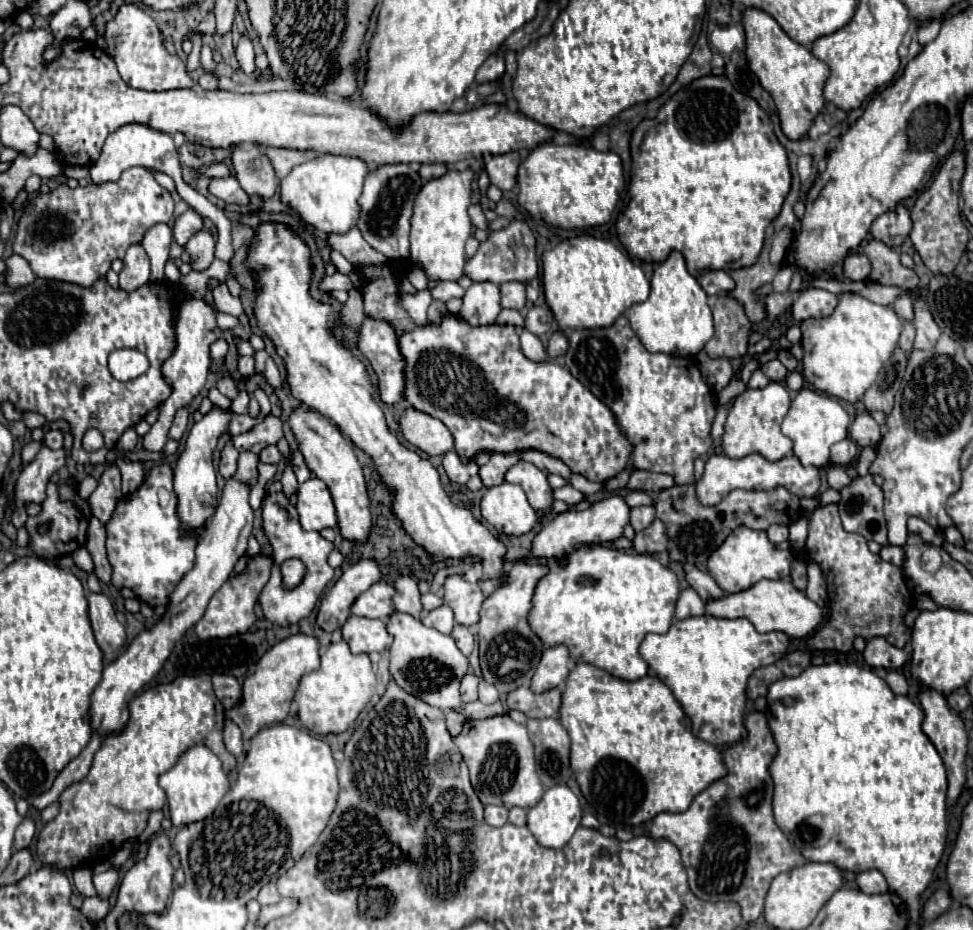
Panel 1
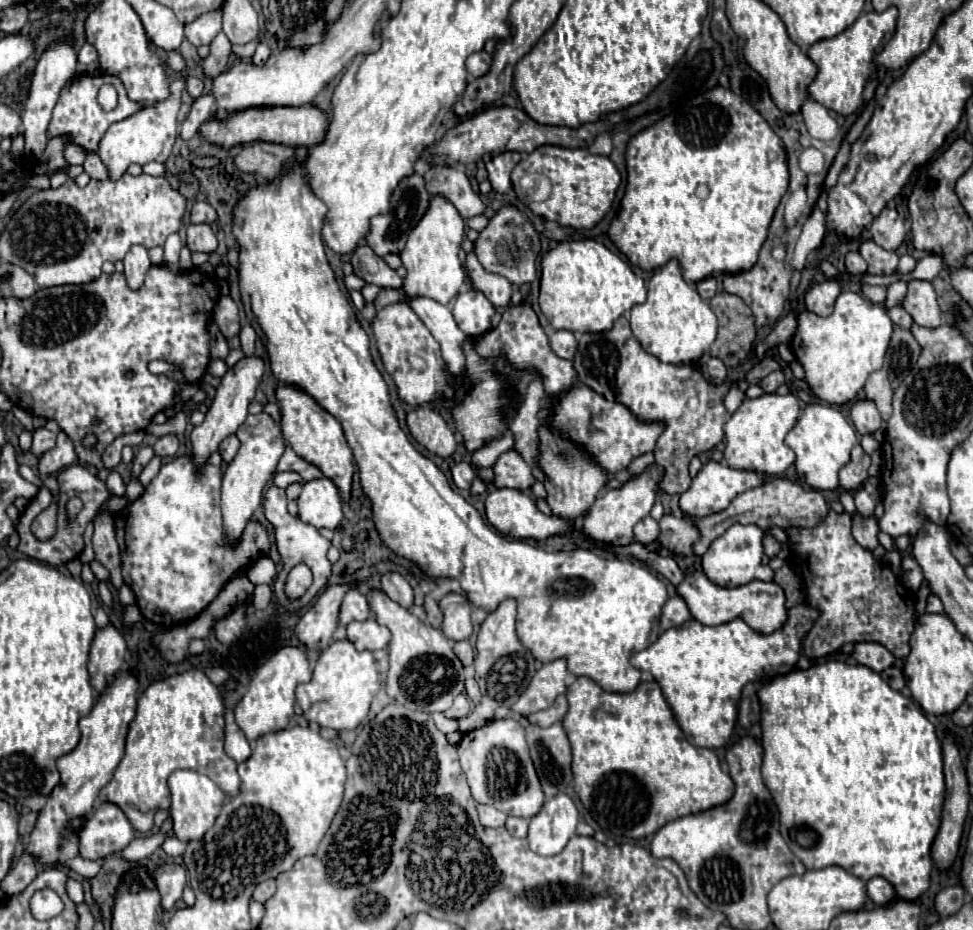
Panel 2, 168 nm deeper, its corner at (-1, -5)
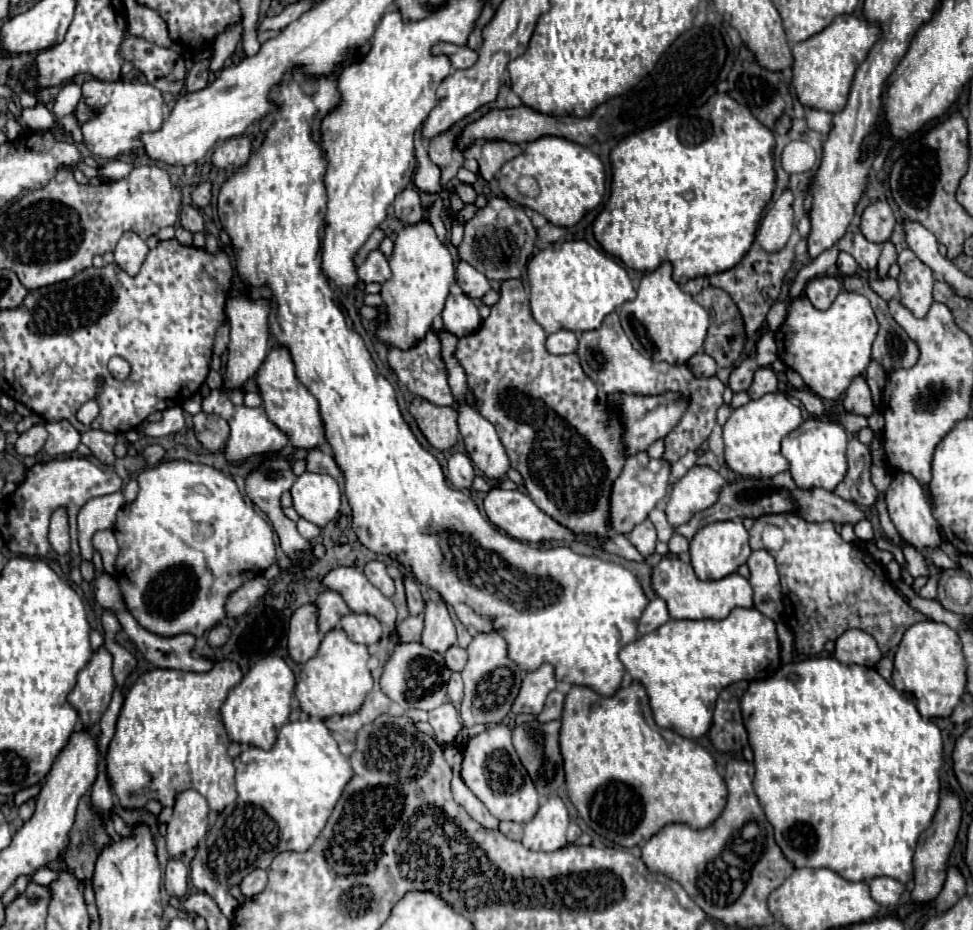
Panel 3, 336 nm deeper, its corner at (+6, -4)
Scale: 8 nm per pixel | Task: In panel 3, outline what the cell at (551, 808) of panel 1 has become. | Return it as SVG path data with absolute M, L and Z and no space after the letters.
M558 795L548 797L532 821L524 825L522 845L530 851L558 851L566 845L568 809Z

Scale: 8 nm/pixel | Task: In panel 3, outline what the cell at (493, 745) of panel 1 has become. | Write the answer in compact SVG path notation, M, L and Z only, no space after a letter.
M506 723L488 727L486 731L474 735L462 751L460 777L466 787L488 807L488 811L500 821L528 823L538 811L538 793L534 783L520 763L516 749L512 745L512 729Z

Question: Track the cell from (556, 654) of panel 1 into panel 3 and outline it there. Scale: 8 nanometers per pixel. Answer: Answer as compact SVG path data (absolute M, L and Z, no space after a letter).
M544 663L536 671L530 671L526 679L522 681L520 693L512 705L512 713L528 713L528 715L538 715L544 707L544 701L548 693L556 689L556 677L554 677L554 667L550 663Z

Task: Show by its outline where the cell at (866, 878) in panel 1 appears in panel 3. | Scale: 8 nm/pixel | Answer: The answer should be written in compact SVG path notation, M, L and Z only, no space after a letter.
M874 877L872 881L868 881L868 887L872 899L884 907L894 907L904 891L904 885L890 877Z

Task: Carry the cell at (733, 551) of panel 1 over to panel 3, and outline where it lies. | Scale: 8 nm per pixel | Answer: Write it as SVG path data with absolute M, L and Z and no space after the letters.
M726 521L726 523L710 523L694 535L690 543L690 557L692 557L692 567L702 581L710 579L722 579L726 575L732 575L738 571L742 563L746 563L748 555L752 553L748 545L748 531L740 521Z

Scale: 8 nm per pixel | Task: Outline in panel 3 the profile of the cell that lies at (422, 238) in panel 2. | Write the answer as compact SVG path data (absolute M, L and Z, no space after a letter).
M424 219L416 225L406 225L398 233L390 269L392 277L382 285L380 291L383 303L386 303L388 321L376 329L376 335L384 343L406 349L422 339L430 331L434 317L442 313L442 307L450 293L450 285L454 283L456 269L450 251L440 243L430 221Z

